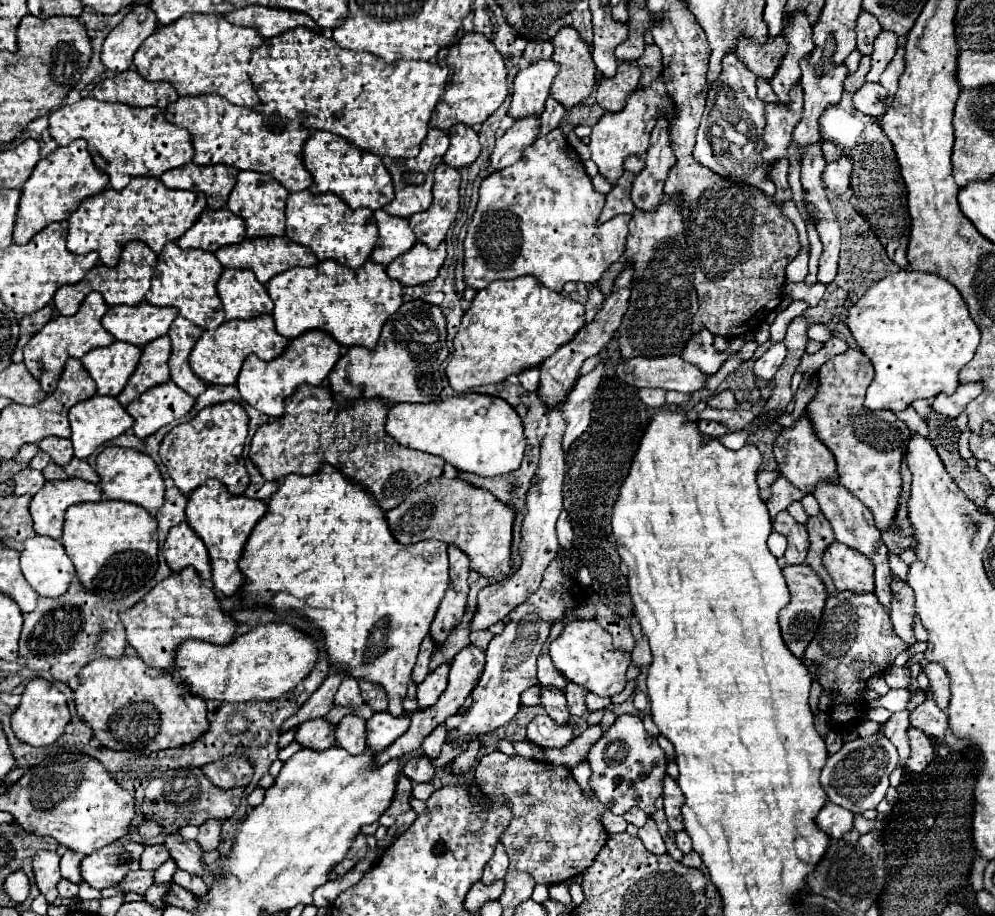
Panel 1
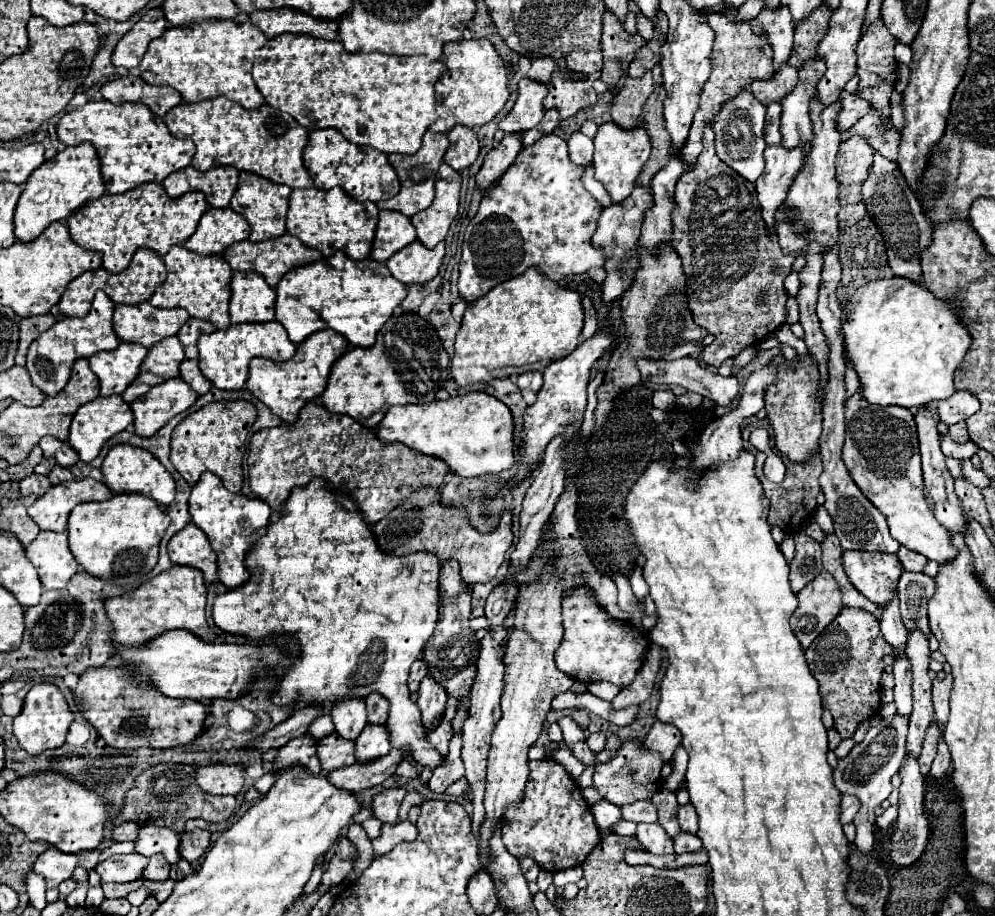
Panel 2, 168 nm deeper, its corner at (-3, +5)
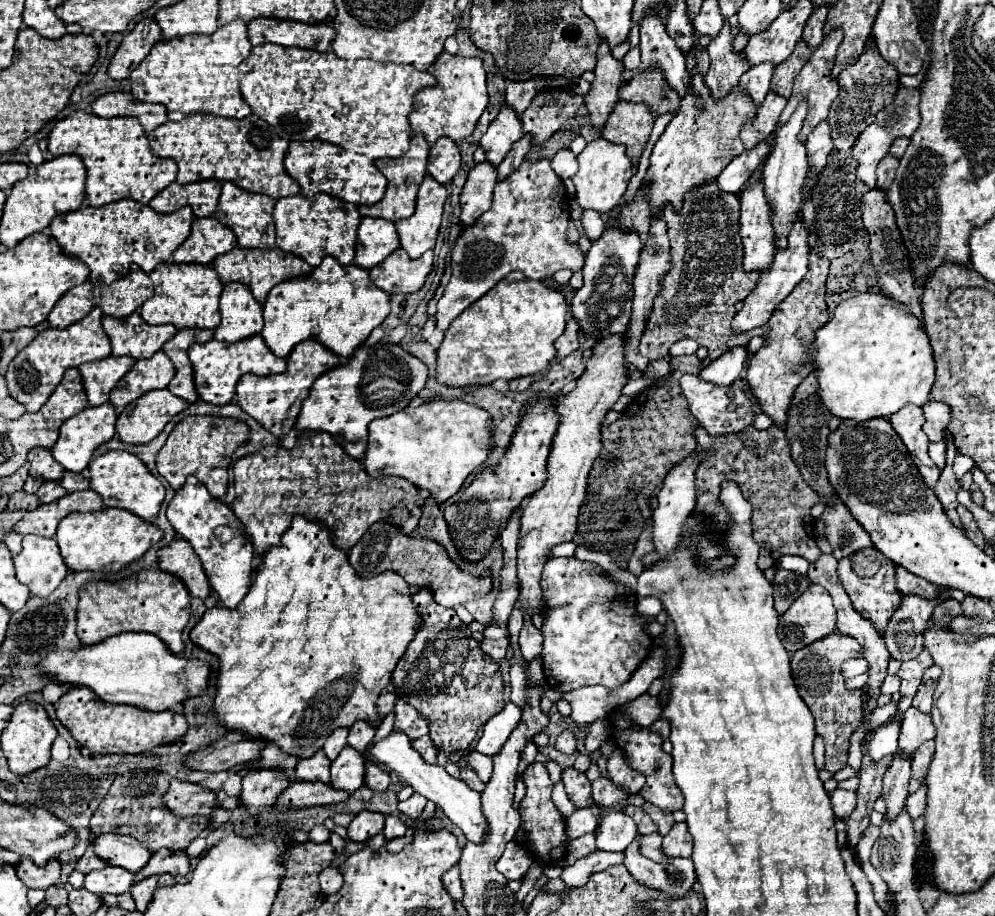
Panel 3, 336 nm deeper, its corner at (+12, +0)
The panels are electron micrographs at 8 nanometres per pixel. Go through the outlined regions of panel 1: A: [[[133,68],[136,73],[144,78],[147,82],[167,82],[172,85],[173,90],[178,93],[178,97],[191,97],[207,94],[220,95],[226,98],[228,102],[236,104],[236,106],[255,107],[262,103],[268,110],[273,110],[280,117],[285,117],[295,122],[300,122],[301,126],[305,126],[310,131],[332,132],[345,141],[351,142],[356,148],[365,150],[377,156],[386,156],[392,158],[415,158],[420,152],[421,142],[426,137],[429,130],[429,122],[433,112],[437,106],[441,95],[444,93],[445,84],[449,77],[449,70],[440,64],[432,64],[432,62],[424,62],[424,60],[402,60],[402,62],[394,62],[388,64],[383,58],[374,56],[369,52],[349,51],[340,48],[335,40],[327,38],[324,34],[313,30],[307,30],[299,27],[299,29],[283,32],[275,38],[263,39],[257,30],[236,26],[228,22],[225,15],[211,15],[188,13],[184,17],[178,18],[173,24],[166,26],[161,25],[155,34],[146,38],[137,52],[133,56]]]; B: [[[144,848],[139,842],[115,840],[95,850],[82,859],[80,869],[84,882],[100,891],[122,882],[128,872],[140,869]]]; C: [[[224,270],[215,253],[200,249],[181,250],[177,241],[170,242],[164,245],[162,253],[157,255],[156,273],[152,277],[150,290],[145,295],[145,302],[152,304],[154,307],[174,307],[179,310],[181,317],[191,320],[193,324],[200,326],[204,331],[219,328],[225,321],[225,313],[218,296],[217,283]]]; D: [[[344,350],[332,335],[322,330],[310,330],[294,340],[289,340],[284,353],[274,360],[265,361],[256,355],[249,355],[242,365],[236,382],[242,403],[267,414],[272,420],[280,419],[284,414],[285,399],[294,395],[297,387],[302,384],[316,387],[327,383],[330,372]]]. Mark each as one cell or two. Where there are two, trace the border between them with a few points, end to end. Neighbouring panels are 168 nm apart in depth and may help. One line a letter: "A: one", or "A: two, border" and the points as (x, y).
A: two, border (264, 39), (253, 52), (248, 63), (249, 81), (261, 102)
B: one
C: one
D: one

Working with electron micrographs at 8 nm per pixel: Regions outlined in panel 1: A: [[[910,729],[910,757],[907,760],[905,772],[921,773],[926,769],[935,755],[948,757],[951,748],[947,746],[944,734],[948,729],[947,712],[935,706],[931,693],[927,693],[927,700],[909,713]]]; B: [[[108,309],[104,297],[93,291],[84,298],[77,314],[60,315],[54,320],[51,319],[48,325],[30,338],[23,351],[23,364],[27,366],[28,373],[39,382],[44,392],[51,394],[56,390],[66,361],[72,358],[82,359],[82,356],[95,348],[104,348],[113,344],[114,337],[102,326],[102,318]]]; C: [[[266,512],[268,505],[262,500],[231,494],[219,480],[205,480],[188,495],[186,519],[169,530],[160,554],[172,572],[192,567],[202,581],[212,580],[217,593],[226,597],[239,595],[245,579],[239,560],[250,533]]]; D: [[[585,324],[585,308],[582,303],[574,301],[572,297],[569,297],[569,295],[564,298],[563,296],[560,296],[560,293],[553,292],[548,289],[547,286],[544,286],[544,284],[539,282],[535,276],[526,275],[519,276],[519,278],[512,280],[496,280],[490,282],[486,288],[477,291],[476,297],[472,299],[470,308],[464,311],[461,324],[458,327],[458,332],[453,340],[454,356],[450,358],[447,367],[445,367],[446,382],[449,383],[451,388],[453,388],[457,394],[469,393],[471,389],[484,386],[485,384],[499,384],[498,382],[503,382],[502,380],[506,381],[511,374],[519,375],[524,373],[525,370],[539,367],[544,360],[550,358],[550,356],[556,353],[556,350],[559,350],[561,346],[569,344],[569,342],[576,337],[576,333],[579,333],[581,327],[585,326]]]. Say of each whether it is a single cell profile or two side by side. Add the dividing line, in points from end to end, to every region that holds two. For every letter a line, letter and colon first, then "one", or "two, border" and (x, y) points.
A: two, border (911, 727), (920, 729), (930, 739), (936, 753)
B: one
C: two, border (185, 521), (206, 548), (211, 566), (211, 579)
D: one

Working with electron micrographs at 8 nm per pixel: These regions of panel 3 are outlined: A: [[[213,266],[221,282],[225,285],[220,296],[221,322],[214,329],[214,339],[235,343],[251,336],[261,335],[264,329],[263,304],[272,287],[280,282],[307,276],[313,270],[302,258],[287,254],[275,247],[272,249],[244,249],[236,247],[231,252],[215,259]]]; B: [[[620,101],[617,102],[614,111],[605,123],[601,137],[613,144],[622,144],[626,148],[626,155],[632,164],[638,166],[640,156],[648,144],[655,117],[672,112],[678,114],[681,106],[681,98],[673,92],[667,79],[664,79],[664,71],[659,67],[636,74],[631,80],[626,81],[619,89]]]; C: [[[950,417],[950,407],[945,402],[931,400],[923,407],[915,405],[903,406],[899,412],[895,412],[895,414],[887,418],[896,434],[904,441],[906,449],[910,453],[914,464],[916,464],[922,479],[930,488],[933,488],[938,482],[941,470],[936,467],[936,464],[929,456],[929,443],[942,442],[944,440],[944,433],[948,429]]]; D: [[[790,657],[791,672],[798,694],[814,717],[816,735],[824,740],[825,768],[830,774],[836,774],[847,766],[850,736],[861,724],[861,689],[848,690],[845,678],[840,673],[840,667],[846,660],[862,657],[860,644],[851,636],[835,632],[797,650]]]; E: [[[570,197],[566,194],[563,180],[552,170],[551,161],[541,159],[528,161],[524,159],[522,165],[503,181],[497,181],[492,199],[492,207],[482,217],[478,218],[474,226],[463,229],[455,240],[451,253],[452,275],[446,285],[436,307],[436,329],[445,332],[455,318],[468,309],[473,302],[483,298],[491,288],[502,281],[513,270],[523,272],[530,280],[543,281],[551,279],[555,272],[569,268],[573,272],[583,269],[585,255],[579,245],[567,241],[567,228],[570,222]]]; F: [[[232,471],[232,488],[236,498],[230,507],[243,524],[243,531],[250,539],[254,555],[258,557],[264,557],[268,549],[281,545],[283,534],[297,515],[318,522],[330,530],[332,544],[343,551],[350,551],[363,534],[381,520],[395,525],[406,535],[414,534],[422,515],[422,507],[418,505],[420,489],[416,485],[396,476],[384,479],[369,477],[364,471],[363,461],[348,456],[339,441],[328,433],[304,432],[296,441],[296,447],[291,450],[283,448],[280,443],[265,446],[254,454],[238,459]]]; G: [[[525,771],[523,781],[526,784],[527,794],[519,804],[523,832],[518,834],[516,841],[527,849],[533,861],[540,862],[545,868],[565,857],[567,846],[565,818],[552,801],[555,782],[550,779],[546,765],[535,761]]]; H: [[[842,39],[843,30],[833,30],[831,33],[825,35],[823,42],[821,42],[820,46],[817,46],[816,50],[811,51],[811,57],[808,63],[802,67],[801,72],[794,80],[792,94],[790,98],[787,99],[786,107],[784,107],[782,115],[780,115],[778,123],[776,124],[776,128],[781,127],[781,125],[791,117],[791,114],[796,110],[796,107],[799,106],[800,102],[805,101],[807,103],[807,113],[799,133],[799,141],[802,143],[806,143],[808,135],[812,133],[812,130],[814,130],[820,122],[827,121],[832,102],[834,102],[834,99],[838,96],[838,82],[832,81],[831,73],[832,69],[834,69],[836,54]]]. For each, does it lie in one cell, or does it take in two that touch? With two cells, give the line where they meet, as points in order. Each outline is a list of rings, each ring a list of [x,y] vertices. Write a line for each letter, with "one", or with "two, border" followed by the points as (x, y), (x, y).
A: two, border (224, 284), (231, 281), (242, 283), (262, 305)
B: two, border (620, 101), (626, 100), (643, 104), (654, 117)
C: two, border (923, 407), (925, 422), (921, 429), (929, 442)
D: one
E: one
F: one
G: one
H: one

